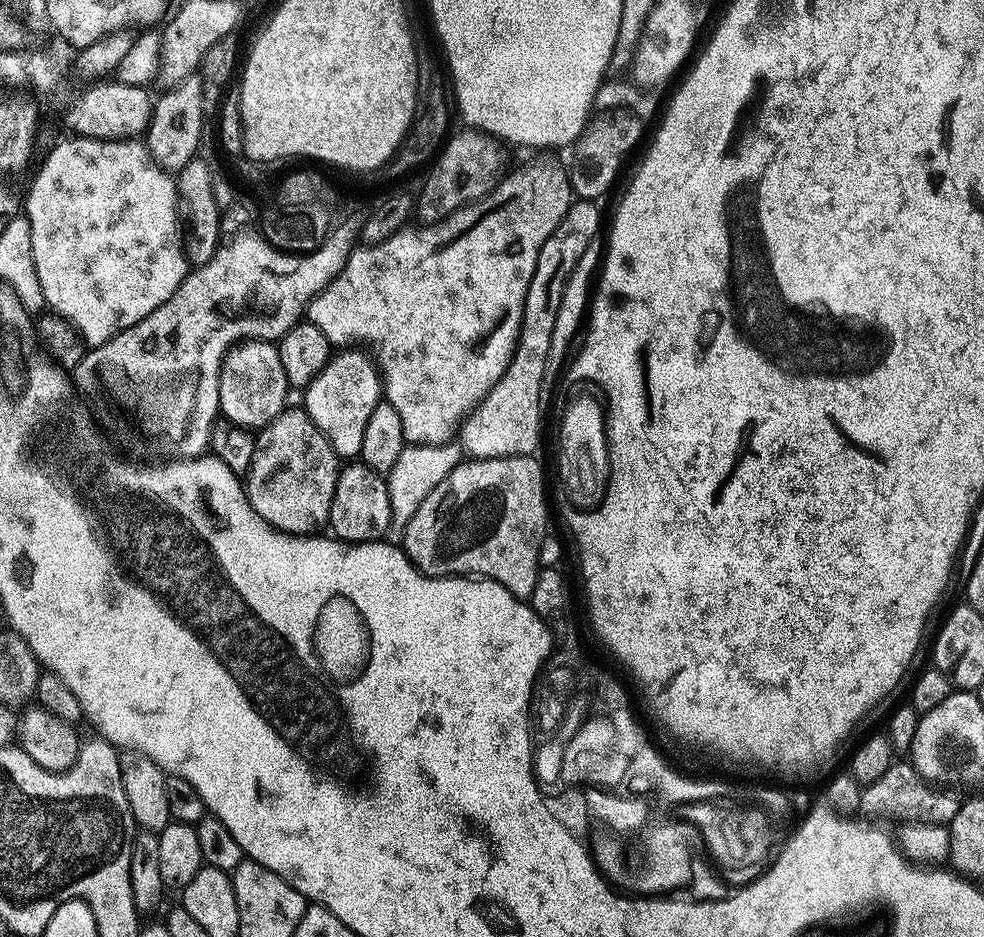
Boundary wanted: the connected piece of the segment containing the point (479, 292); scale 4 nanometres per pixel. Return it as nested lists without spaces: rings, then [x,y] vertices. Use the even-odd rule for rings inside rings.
[[[536,160],[533,164],[518,169],[517,172],[509,171],[504,179],[482,199],[475,200],[457,212],[451,212],[442,220],[420,226],[424,228],[405,226],[390,238],[386,238],[386,242],[353,248],[346,266],[342,266],[340,273],[310,301],[306,309],[307,323],[318,326],[318,330],[326,334],[332,345],[363,346],[374,357],[382,381],[383,395],[387,403],[392,404],[394,410],[398,410],[398,418],[402,418],[404,439],[409,445],[449,443],[459,433],[468,416],[479,407],[486,394],[490,394],[492,387],[502,378],[502,374],[512,360],[512,353],[516,350],[516,341],[520,338],[520,324],[524,321],[524,303],[530,278],[534,278],[538,254],[546,238],[550,238],[558,222],[562,222],[566,210],[572,203],[574,203],[574,193],[565,165],[555,164],[552,160]]]

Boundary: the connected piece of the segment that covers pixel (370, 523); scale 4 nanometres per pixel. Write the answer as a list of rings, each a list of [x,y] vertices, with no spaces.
[[[363,462],[345,463],[340,469],[340,477],[336,483],[334,498],[328,515],[327,527],[330,529],[331,535],[337,540],[346,540],[349,544],[364,544],[368,540],[383,541],[387,537],[384,535],[389,535],[391,526],[392,511],[390,510],[387,479]]]

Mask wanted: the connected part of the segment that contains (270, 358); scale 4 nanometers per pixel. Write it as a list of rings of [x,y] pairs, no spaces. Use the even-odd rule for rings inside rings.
[[[241,340],[224,353],[218,394],[220,412],[229,423],[249,430],[264,428],[284,411],[289,403],[288,392],[290,393],[290,385],[286,370],[282,370],[280,349],[273,341]]]

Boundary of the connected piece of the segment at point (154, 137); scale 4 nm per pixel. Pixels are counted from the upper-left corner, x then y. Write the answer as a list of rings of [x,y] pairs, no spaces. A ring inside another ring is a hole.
[[[193,74],[182,83],[169,87],[155,101],[152,122],[146,133],[146,147],[153,160],[165,170],[178,170],[186,166],[196,155],[200,135],[204,132],[206,113],[202,106],[202,86],[199,75]],[[148,139],[148,140],[147,140]]]

